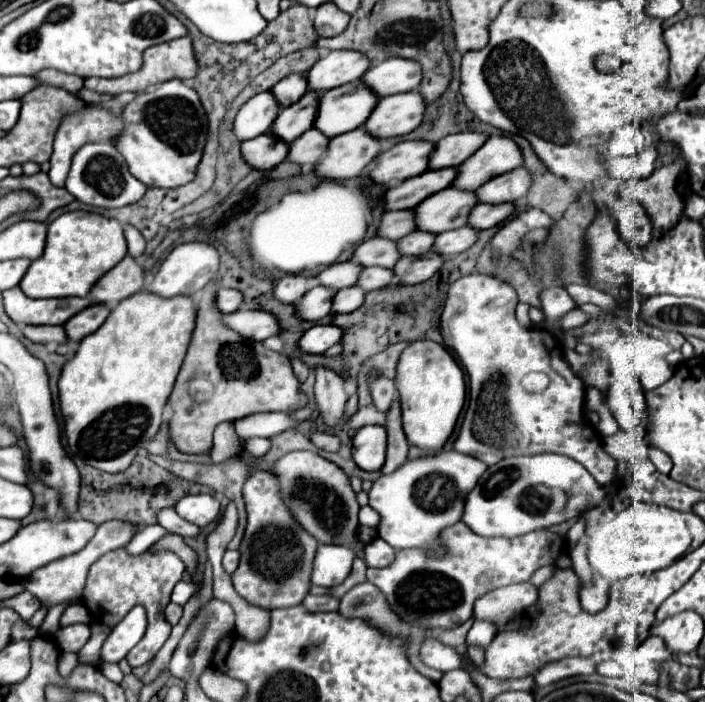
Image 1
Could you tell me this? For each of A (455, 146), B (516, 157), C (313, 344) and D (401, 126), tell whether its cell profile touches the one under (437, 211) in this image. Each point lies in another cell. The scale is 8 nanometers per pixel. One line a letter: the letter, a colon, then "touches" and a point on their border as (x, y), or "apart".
A: apart
B: touches (463, 188)
C: apart
D: apart

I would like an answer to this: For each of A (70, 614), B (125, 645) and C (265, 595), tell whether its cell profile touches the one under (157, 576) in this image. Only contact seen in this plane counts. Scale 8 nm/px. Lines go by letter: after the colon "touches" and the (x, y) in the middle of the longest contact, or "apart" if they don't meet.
A: touches (89, 610)
B: touches (146, 625)
C: apart

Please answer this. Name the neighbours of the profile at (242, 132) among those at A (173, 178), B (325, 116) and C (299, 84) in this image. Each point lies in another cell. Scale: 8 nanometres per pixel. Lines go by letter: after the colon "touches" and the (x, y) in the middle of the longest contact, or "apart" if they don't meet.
A: apart
B: apart
C: touches (275, 97)

